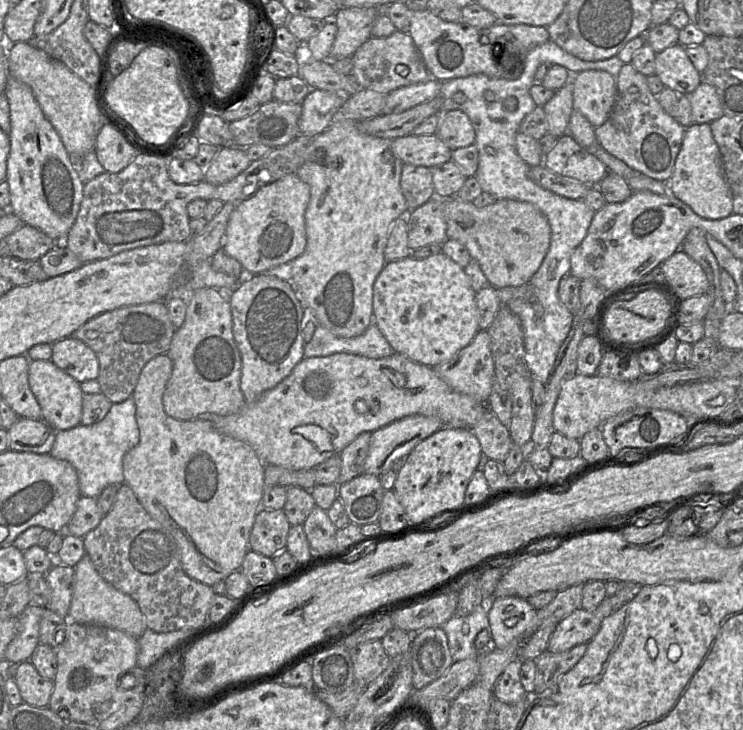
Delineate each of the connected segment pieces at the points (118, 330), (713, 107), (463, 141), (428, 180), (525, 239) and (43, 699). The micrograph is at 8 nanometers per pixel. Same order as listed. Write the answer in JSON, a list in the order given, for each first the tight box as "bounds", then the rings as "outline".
[{"bounds":[71,301,176,404],"outline":[[[166,301],[121,307],[103,313],[82,325],[71,336],[83,341],[96,354],[99,362],[97,381],[103,393],[112,404],[121,403],[132,396],[143,367],[152,358],[166,354],[176,328],[173,326]]]},{"bounds":[687,81,724,123],"outline":[[[702,81],[700,85],[687,96],[692,108],[692,123],[711,123],[724,115],[715,88],[707,82]]]},{"bounds":[436,110,475,151],"outline":[[[449,110],[441,115],[436,135],[453,151],[475,143],[475,129],[461,110]]]},{"bounds":[400,163,435,211],"outline":[[[404,163],[400,187],[410,211],[435,197],[431,169],[424,166]]]},{"bounds":[444,197,551,289],"outline":[[[456,197],[444,200],[447,238],[466,247],[471,258],[480,265],[488,283],[496,289],[527,283],[541,265],[550,245],[551,228],[546,216],[533,204],[514,199],[497,199],[493,204],[477,208],[472,202]]]},{"bounds":[13,661,54,707],"outline":[[[30,661],[19,663],[13,676],[24,703],[47,707],[54,689],[54,681],[43,678]]]}]

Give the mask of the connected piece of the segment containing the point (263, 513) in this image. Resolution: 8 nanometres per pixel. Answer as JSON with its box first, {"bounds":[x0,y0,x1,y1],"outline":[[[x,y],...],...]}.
{"bounds":[249,508,290,558],"outline":[[[260,508],[250,533],[249,549],[273,558],[280,551],[286,550],[290,527],[283,509]]]}

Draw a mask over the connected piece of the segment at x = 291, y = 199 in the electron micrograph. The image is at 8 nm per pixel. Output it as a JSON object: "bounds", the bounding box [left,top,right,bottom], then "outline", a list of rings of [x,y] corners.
{"bounds":[222,174,310,276],"outline":[[[288,174],[263,186],[253,196],[236,205],[226,227],[222,249],[242,265],[248,276],[261,273],[284,273],[290,262],[302,255],[306,248],[305,212],[309,201],[310,188],[297,174]]]}

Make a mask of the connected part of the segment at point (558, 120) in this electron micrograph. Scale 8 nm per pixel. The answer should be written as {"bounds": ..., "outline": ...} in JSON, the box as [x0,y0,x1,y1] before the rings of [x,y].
{"bounds":[543,80,573,137],"outline":[[[571,80],[555,91],[554,96],[543,106],[548,122],[548,132],[560,137],[568,132],[573,109],[573,87]]]}

